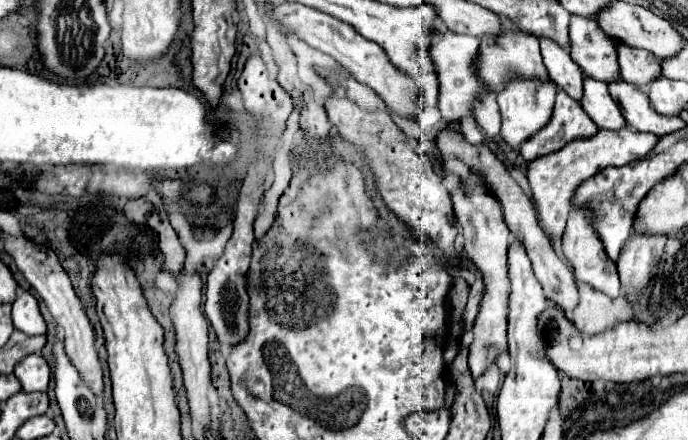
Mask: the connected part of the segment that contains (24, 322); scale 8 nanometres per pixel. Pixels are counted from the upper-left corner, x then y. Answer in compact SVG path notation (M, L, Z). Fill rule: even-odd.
M19 291L15 303L13 303L13 323L15 329L27 333L27 335L45 335L47 333L47 325L45 319L41 315L41 311L37 311L37 299L29 293L29 291Z

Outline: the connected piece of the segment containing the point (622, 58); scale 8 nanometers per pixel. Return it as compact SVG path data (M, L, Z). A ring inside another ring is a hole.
M617 45L619 53L619 67L621 67L621 79L637 85L647 87L651 81L661 77L661 65L657 57L651 57L651 53L629 47L629 45Z

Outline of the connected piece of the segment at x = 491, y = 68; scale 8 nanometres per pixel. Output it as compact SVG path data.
M501 17L501 21L503 21L503 29L507 29L507 37L503 37L503 41L487 41L487 37L483 37L483 41L481 41L479 65L477 65L479 79L485 81L491 89L495 89L495 93L499 93L509 81L513 81L517 77L519 79L551 81L547 75L547 69L541 61L539 39L531 37L529 33L521 33L519 27L515 25L515 21L507 21L505 17Z

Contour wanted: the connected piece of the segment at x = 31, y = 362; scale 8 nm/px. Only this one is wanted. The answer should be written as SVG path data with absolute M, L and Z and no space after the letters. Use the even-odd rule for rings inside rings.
M27 355L17 367L15 377L21 381L23 391L47 391L51 379L51 367L41 355Z

